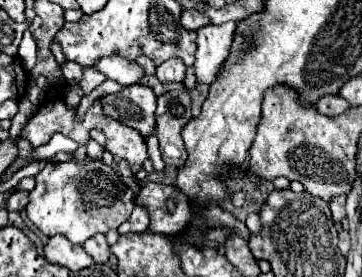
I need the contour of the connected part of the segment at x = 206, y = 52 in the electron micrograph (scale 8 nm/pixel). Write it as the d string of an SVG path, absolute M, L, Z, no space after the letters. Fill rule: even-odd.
M224 22L220 26L210 24L198 30L198 52L194 62L196 82L212 84L218 78L222 64L230 54L234 32L236 22Z

